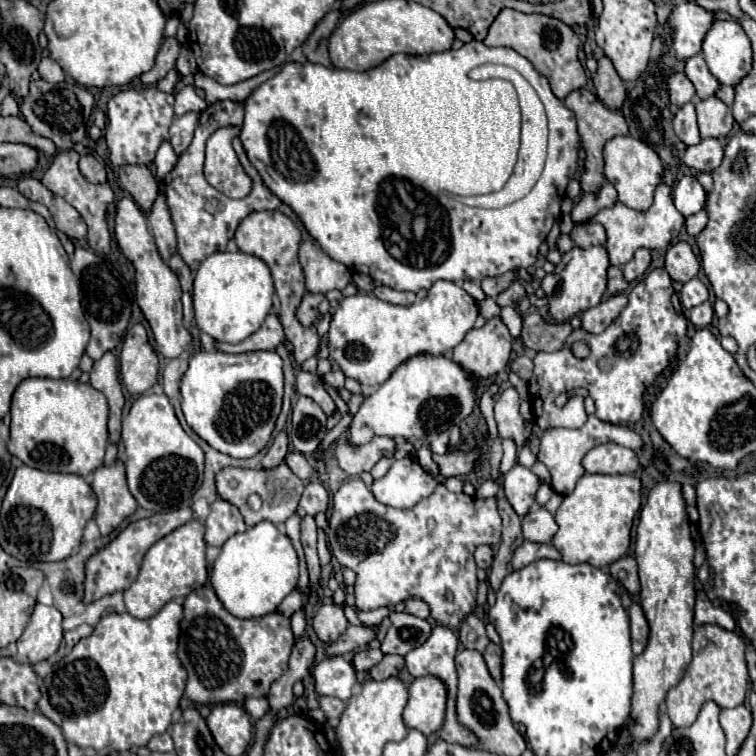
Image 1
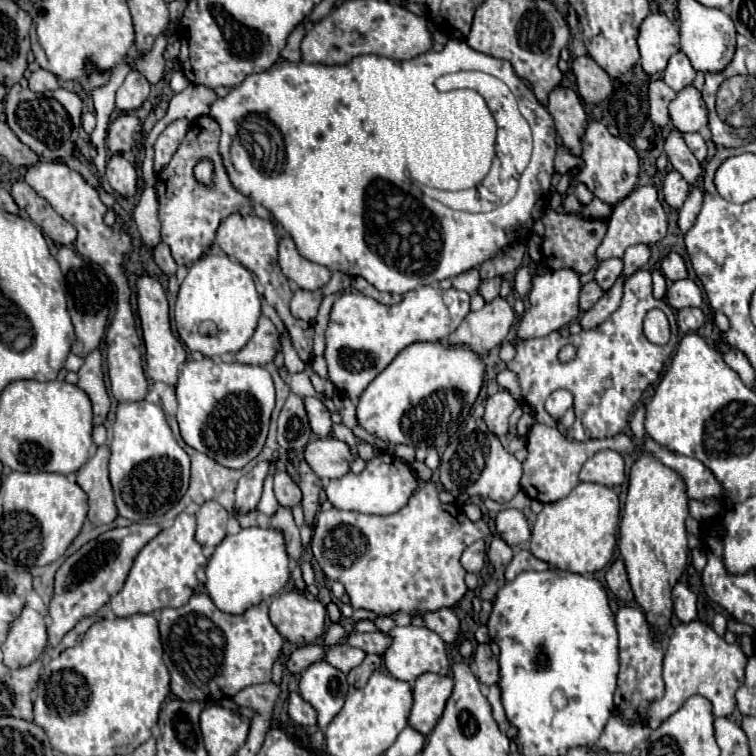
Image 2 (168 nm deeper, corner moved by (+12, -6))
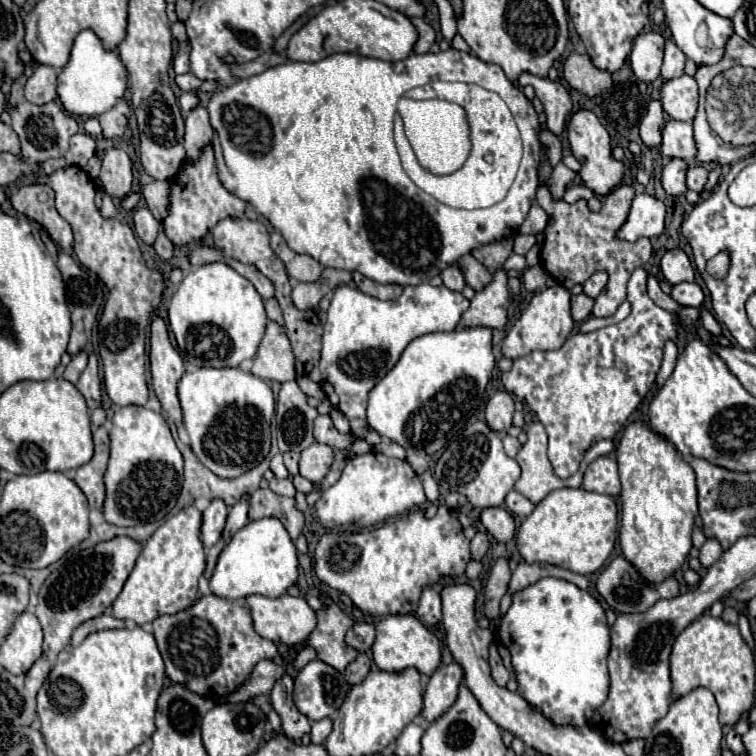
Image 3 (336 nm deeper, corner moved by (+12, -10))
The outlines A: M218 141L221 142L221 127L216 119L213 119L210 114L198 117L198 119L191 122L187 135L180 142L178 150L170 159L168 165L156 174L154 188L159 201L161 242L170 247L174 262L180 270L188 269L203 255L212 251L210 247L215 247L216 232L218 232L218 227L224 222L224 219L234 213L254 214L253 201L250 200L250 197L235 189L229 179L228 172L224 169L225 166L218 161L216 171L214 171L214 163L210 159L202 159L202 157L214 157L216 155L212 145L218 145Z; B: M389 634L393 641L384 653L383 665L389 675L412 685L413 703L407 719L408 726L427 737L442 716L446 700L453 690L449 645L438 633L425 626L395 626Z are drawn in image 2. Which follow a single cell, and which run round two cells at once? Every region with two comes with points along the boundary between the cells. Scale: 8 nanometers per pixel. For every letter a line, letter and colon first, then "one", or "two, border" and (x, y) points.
A: two, border (201, 158), (193, 167), (193, 177), (201, 184), (210, 186), (214, 171)
B: two, border (450, 674), (424, 672), (412, 684)

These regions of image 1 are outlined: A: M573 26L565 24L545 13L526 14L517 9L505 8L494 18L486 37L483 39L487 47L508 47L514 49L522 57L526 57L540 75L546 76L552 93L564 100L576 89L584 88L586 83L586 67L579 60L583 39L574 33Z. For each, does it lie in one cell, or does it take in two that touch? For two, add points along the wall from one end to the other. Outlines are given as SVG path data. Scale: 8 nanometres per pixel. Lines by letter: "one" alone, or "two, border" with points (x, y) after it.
A: one

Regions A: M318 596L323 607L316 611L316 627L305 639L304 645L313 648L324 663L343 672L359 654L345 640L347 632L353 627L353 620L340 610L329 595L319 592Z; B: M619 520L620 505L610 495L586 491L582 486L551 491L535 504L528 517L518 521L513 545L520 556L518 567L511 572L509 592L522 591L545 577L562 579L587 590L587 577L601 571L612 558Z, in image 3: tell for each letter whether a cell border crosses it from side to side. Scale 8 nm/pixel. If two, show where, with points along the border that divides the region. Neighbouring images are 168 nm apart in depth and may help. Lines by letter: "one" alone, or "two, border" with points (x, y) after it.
A: one
B: two, border (518, 559), (520, 558), (527, 562), (547, 562), (587, 576)

